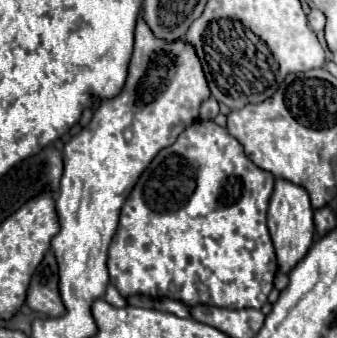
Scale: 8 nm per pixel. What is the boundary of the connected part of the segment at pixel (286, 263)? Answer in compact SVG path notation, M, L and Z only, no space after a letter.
M276 179L274 193L268 207L268 229L274 243L278 271L288 274L288 271L306 257L310 245L314 243L314 219L312 219L312 205L306 189L294 185L284 179Z

